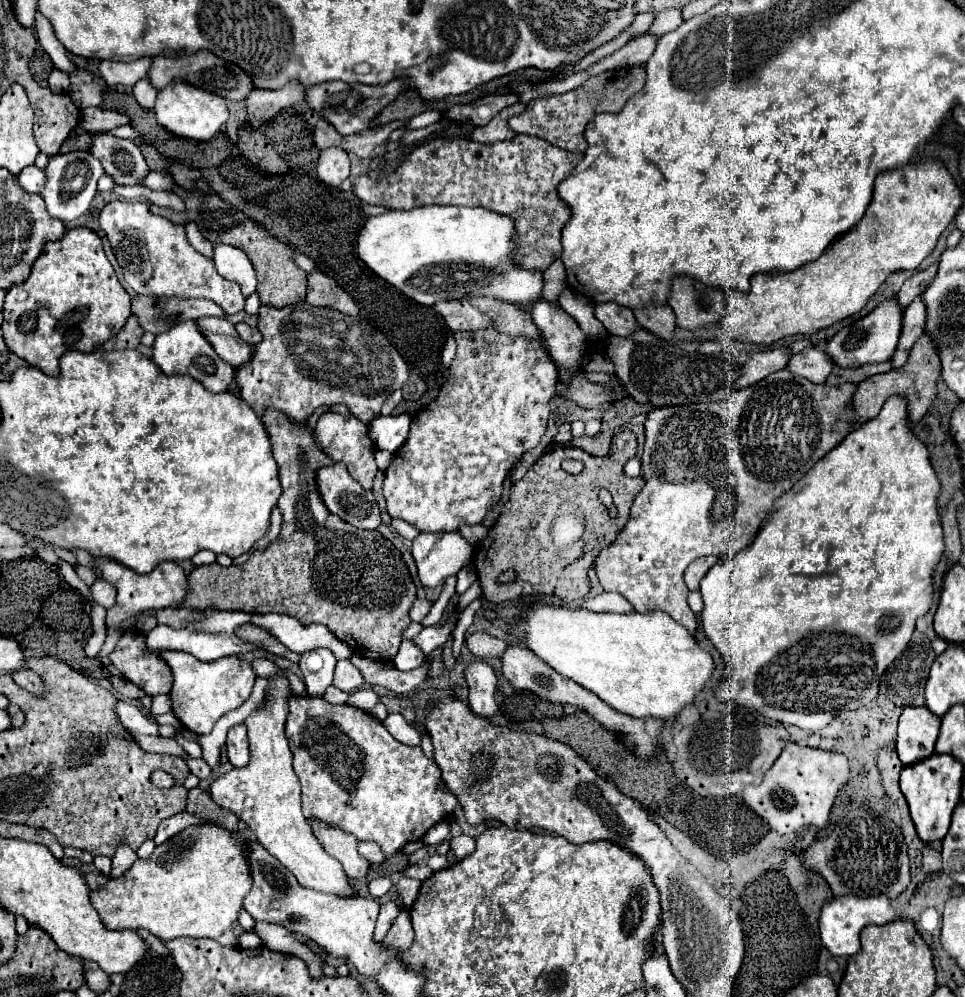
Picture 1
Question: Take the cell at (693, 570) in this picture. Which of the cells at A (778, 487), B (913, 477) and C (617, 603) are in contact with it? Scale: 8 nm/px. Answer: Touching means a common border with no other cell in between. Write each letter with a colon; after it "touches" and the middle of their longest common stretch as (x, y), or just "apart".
A: touches (693, 561)
B: touches (706, 573)
C: apart

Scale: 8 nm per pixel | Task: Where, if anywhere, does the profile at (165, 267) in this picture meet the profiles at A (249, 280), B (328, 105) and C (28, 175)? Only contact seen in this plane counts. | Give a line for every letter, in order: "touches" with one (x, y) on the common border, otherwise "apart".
A: touches (228, 279)
B: apart
C: apart

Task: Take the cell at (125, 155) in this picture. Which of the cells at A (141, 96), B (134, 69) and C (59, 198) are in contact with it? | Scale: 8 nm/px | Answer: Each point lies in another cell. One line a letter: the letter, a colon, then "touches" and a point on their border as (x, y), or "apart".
A: apart
B: apart
C: touches (97, 159)

